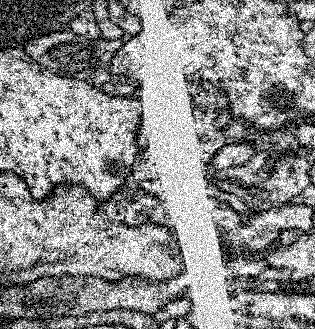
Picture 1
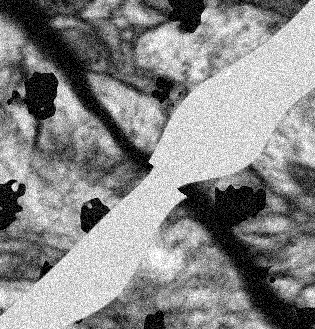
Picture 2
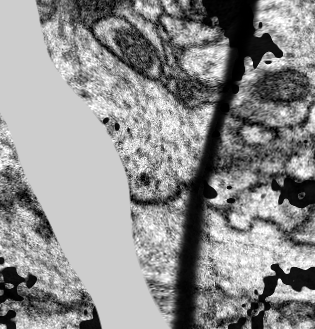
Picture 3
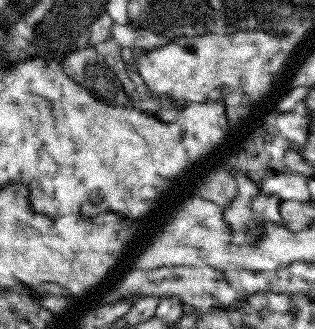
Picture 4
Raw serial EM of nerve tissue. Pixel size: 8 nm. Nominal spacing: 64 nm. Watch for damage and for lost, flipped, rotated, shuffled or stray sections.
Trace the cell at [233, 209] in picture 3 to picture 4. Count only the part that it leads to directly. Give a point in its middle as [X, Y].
[252, 208]

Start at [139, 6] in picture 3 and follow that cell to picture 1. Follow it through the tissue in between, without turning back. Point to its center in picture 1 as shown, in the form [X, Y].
[84, 27]

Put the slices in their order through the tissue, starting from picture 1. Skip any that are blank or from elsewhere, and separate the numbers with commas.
1, 2, 4, 3

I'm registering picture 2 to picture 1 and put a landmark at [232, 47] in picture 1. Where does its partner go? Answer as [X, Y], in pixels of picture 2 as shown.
[209, 56]

